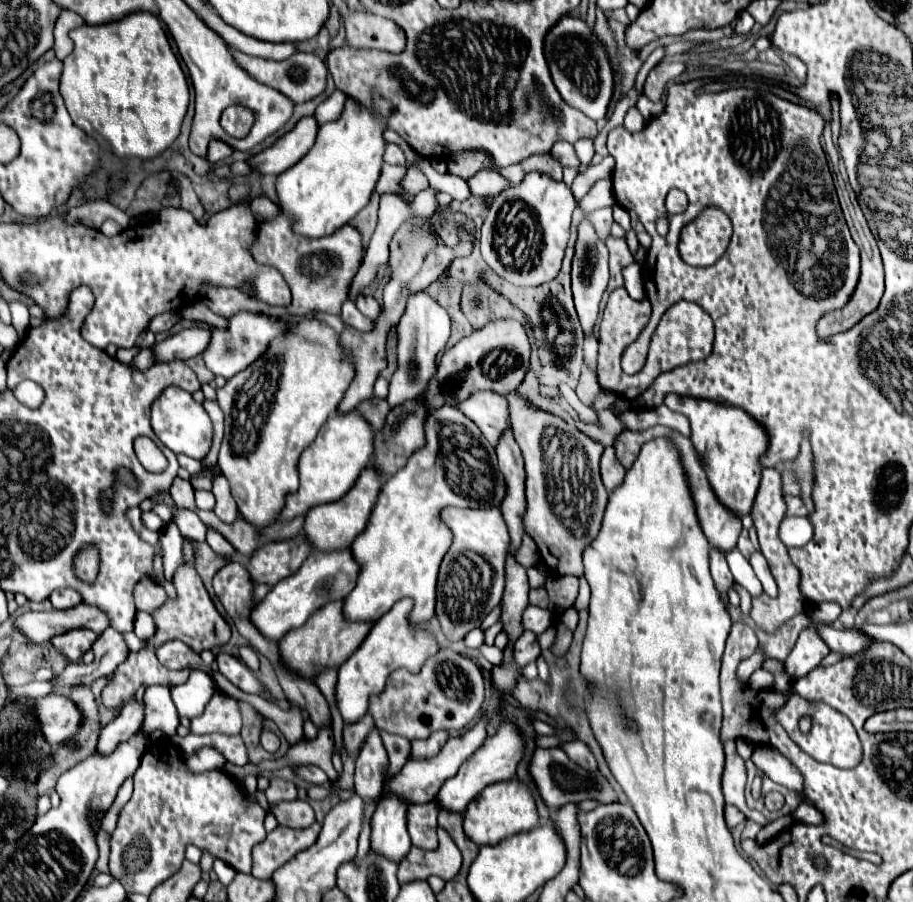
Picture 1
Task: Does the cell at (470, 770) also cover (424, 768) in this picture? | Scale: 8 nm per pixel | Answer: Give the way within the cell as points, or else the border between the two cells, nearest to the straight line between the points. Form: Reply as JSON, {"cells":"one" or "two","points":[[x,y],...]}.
{"cells":"two","points":[[436,798],[445,781],[448,781],[459,772],[461,765],[475,751],[478,751],[479,747],[483,746],[485,739],[488,737]]}

